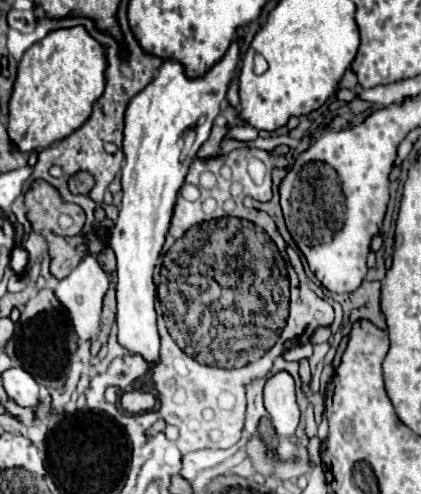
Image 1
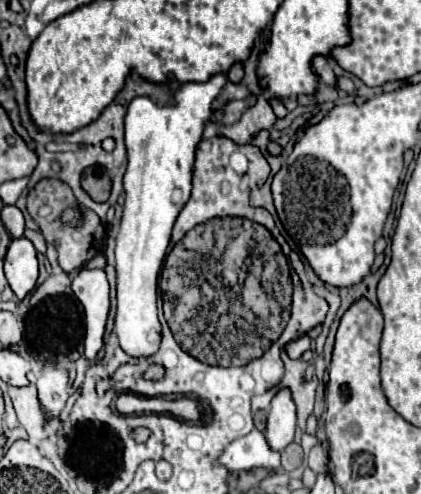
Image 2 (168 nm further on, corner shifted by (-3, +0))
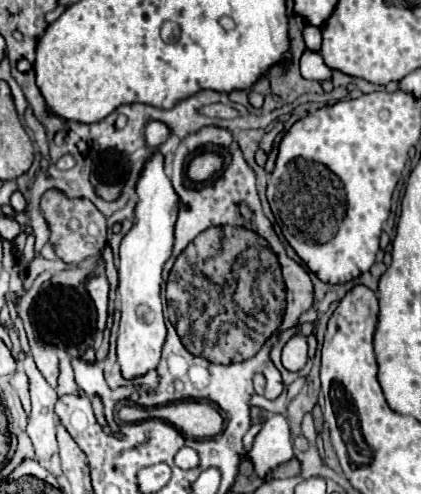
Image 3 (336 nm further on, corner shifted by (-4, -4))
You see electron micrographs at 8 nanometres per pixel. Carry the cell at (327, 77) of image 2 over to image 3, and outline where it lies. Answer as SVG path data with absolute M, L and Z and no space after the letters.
M303 26L303 38L305 38L305 46L309 50L319 50L321 48L321 30L317 26Z

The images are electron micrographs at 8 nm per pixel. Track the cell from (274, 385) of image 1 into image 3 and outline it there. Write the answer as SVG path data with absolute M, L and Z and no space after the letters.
M275 414L261 426L247 456L253 462L255 474L259 478L265 478L273 468L293 458L291 434L285 416Z

